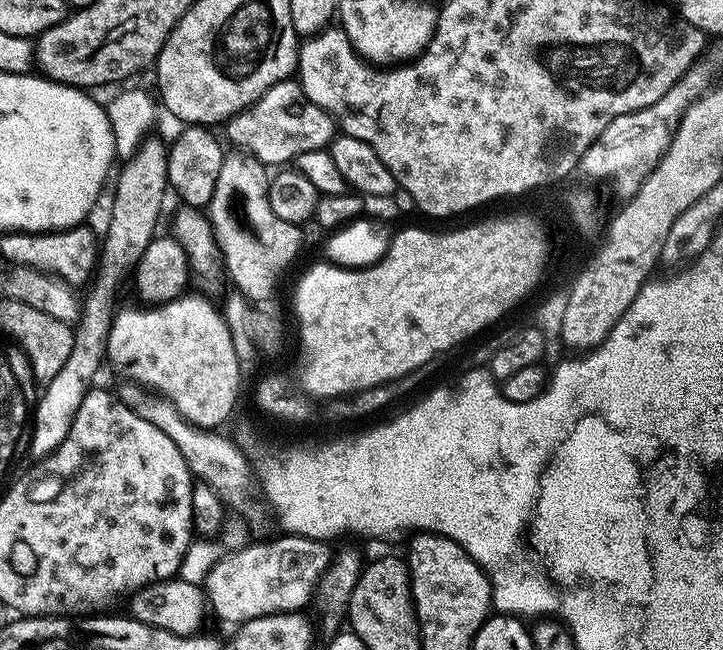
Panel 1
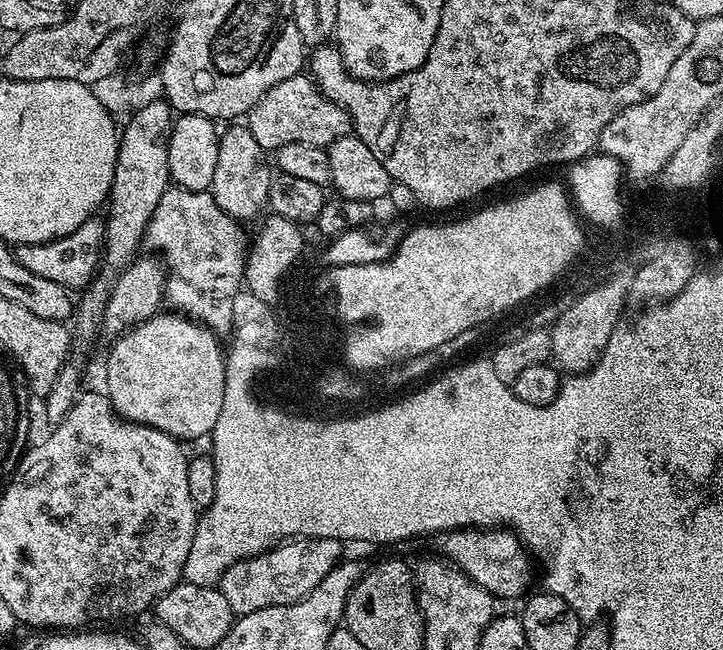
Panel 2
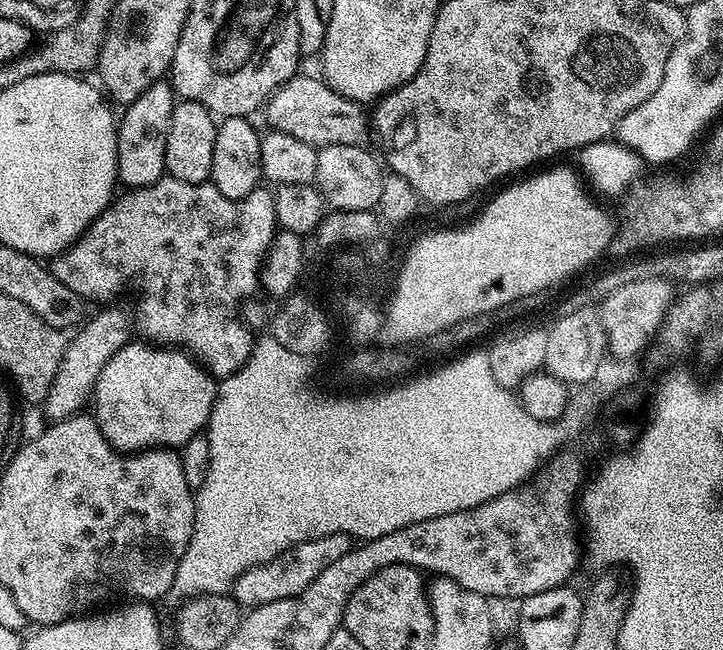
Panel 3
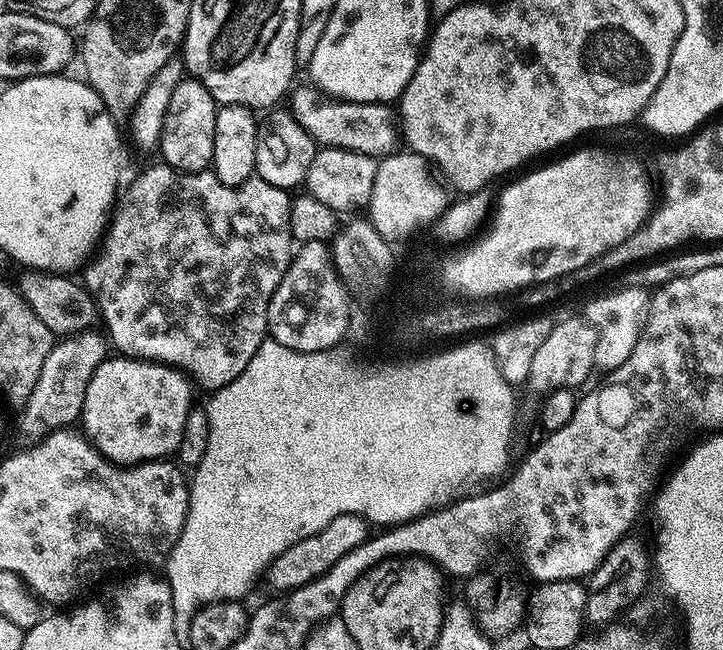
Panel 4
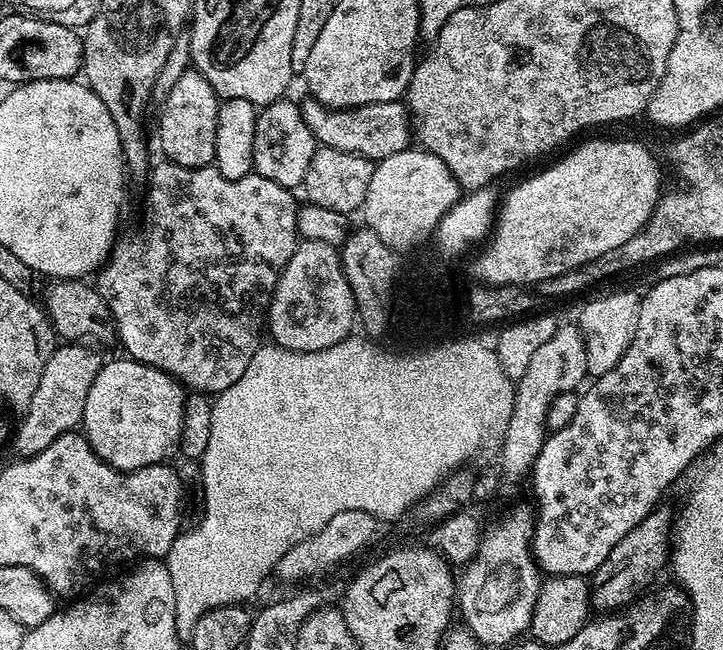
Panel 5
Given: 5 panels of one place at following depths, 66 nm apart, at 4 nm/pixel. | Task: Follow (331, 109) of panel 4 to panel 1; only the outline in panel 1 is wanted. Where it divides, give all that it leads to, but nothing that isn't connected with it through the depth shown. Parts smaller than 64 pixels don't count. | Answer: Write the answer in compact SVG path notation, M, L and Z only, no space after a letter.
M292 78L278 82L273 88L266 90L266 94L262 94L262 98L258 98L251 108L245 108L243 112L227 121L227 128L229 138L236 143L233 145L239 146L245 152L251 152L265 166L284 166L287 165L284 164L287 160L288 163L295 161L296 156L306 150L327 149L338 132L338 125L332 119L332 115L307 100L299 83Z

